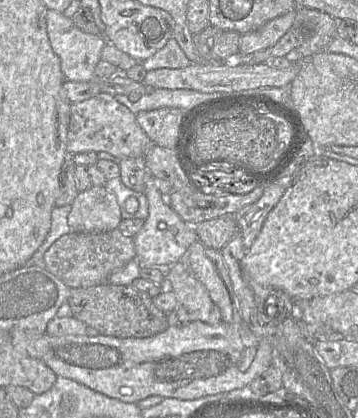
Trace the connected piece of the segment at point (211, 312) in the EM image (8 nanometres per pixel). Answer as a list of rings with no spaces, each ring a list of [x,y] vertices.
[[[186,261],[165,269],[165,288],[175,294],[175,313],[179,324],[202,321],[208,324],[222,322],[218,307],[208,291],[193,275]]]

